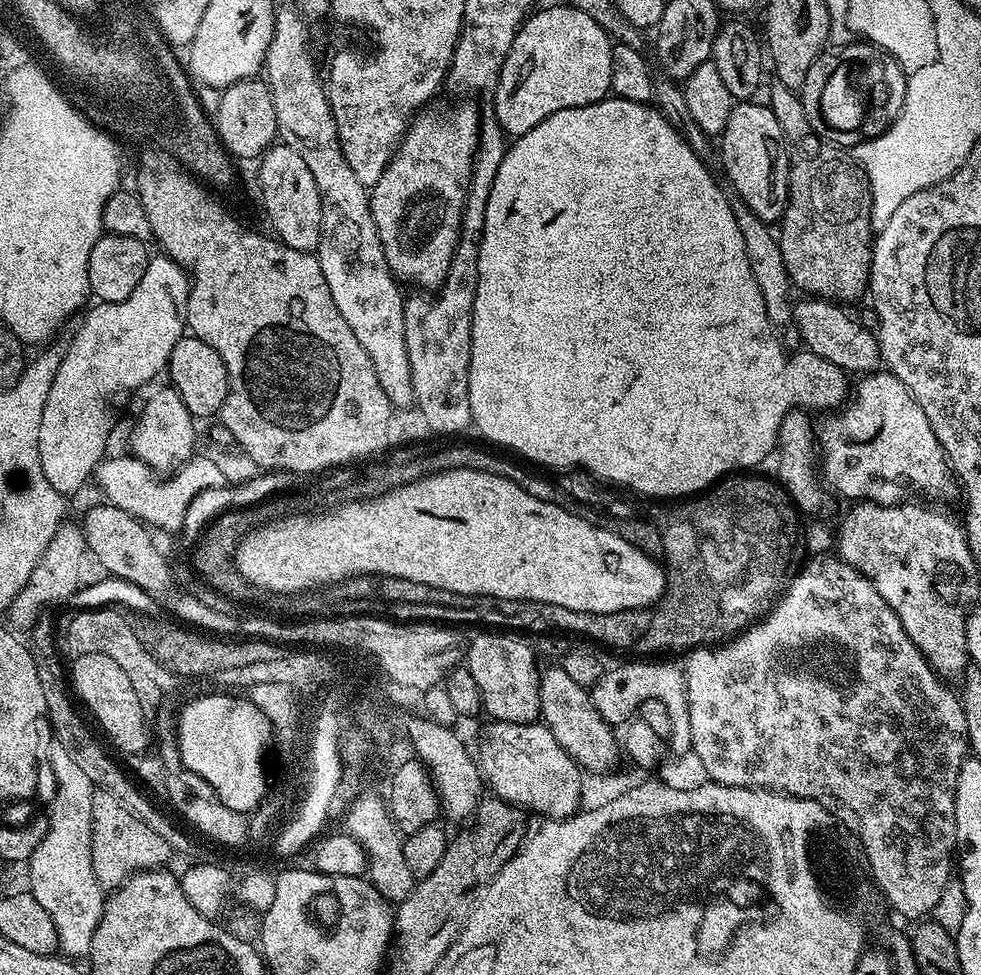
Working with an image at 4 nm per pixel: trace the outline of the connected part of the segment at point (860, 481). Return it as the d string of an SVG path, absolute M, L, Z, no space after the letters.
M877 370L871 374L865 375L860 385L855 385L854 395L847 401L848 408L844 408L841 412L836 412L833 416L828 416L824 421L818 424L818 468L822 473L822 480L825 485L833 493L837 492L840 496L845 496L848 502L871 502L873 504L899 504L907 501L915 492L921 492L924 496L952 496L957 495L958 481L952 474L952 468L948 464L946 454L942 450L942 446L938 442L938 438L934 438L934 430L930 430L930 422L926 419L926 414L922 414L922 406L918 406L918 402L914 402L914 394L910 394L910 390L906 390L897 376L893 376L887 370Z

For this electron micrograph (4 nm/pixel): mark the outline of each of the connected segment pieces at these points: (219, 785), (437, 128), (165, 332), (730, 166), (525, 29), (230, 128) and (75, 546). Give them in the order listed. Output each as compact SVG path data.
M240 694L200 695L179 709L174 735L184 765L206 778L230 810L251 814L263 803L264 751L269 751L273 733L270 721L254 702Z
M472 102L452 103L456 104L449 108L429 107L413 119L404 131L404 139L396 145L386 170L382 170L382 178L371 185L368 197L368 205L388 268L397 281L405 285L417 284L420 287L417 289L420 290L439 290L450 270L454 250L460 241L464 203L472 181L472 163L476 157L476 149L480 146L482 112Z
M166 254L159 255L149 259L142 282L134 286L134 294L130 294L130 298L113 304L96 302L83 313L84 321L73 334L72 341L67 341L58 374L46 394L46 406L42 406L42 422L38 426L38 458L42 458L42 474L46 474L46 482L66 498L87 480L89 483L101 460L105 459L104 447L112 432L112 399L150 383L159 372L161 375L168 367L174 346L186 334L189 273L185 265Z
M733 103L730 122L726 122L726 130L718 140L720 160L732 183L731 191L772 226L783 218L788 201L788 151L778 118L774 118L767 103L756 103Z
M567 6L542 8L533 11L516 32L510 54L500 71L500 81L494 89L496 121L512 138L526 134L526 130L534 130L542 118L550 118L550 114L558 114L558 110L593 104L605 99L610 92L613 41L604 28L598 26L590 14L582 14L582 10Z
M263 79L239 80L220 93L218 114L214 117L217 134L225 150L237 161L252 160L264 155L278 136L274 102Z
M65 522L60 524L58 530L54 534L54 538L50 540L50 544L42 554L42 558L39 559L38 566L34 568L31 572L30 578L27 580L26 586L15 596L14 602L8 611L8 618L11 621L9 623L20 632L22 630L31 629L41 613L41 610L46 607L58 606L58 603L69 601L70 597L77 591L82 584L82 560L85 556L86 558L87 544L84 538L83 529L76 523L76 525L71 524L71 522Z

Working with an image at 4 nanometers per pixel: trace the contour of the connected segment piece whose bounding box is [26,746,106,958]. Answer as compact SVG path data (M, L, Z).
M58 746L47 749L46 764L52 767L56 793L52 796L52 809L46 812L46 838L42 838L38 850L34 850L34 854L26 861L27 887L32 896L38 898L42 910L54 918L60 939L59 951L68 958L84 958L92 945L94 930L98 930L106 899L105 889L100 887L98 878L94 878L92 861L92 811L97 789L70 758L70 754Z

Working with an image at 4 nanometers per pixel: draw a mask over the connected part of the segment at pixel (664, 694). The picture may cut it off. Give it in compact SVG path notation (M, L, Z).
M636 658L633 664L620 664L617 668L609 667L603 678L590 689L592 705L606 723L620 726L631 721L639 713L640 704L646 702L646 698L658 698L658 702L666 702L670 710L670 721L680 720L680 750L676 756L684 758L692 752L688 683L684 677L683 667L679 663L667 664L664 660L667 659Z

